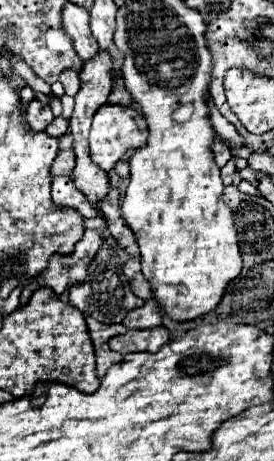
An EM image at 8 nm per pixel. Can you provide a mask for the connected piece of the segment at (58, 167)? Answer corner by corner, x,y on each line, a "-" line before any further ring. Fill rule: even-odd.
62,150
56,156
54,164
52,164
52,176
68,176
68,178
72,178
74,164
76,164
76,156
72,154
72,150

